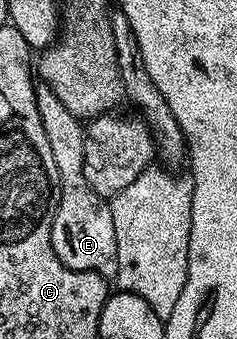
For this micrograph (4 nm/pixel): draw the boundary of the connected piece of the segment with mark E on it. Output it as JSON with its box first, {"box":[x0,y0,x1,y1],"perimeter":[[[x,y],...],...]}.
{"box":[48,130,117,280],"perimeter":[[[48,130],[49,149],[53,152],[53,165],[57,165],[57,202],[55,216],[51,226],[51,240],[57,257],[66,267],[78,271],[92,271],[102,275],[104,279],[114,280],[117,273],[117,233],[113,233],[113,213],[110,202],[104,196],[97,194],[85,181],[85,145],[83,144],[83,131],[54,131]]]}

